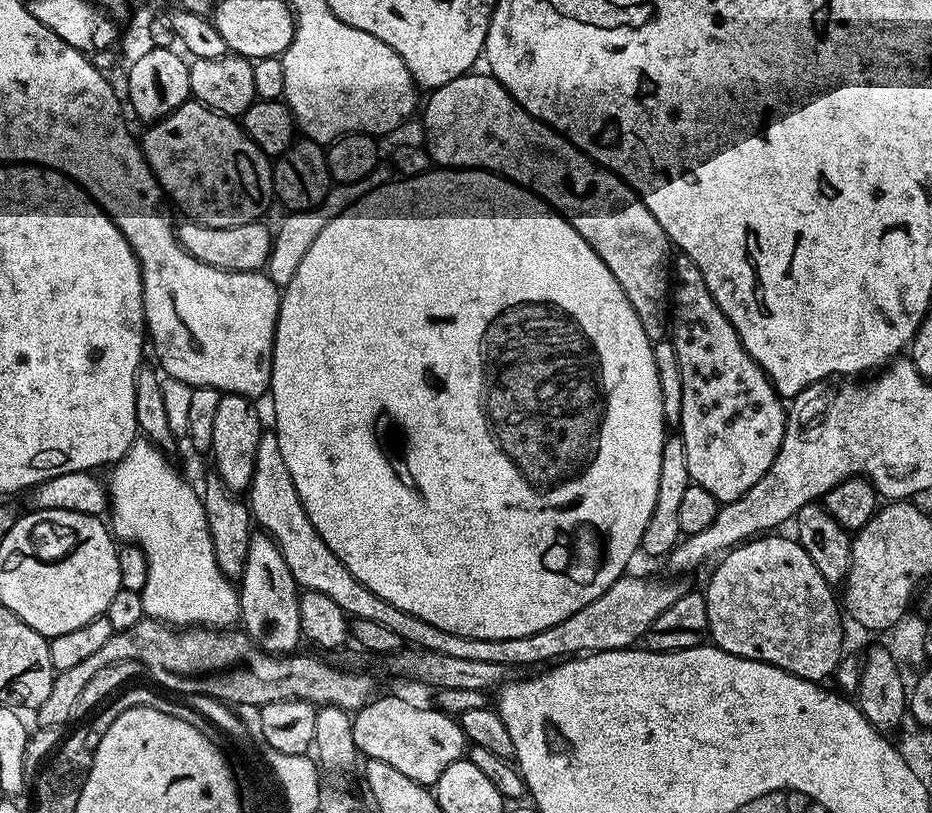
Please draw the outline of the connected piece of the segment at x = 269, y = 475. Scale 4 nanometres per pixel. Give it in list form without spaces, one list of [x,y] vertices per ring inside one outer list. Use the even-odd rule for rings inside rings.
[[[265,431],[260,437],[254,462],[254,478],[246,493],[246,503],[252,510],[253,521],[259,527],[261,524],[264,527],[261,529],[271,536],[278,550],[282,550],[282,558],[286,558],[286,566],[290,566],[290,574],[294,574],[301,589],[326,594],[326,598],[334,598],[334,602],[338,602],[338,606],[342,606],[349,617],[382,622],[382,626],[390,626],[390,630],[394,630],[401,641],[408,643],[409,640],[412,643],[409,645],[420,650],[450,654],[450,658],[494,662],[494,666],[516,670],[528,668],[531,664],[546,666],[565,658],[575,658],[581,653],[630,648],[647,637],[654,618],[669,608],[682,591],[681,585],[659,584],[656,580],[643,580],[640,576],[625,574],[610,586],[610,590],[598,594],[590,606],[582,606],[578,614],[570,614],[570,618],[558,622],[558,626],[538,630],[538,634],[526,634],[526,638],[466,638],[450,634],[450,630],[438,630],[438,626],[430,626],[430,622],[422,622],[422,618],[414,618],[414,614],[406,614],[398,610],[398,606],[390,606],[390,602],[378,598],[378,594],[362,586],[362,582],[358,582],[358,578],[346,570],[346,566],[333,554],[330,546],[326,546],[310,522],[298,498],[298,490],[294,490],[294,478],[290,478],[290,470],[286,470],[286,461],[282,459],[275,431]]]

